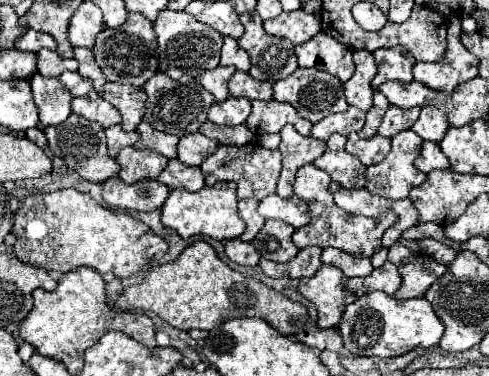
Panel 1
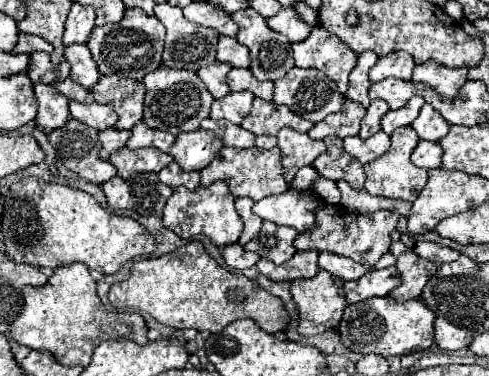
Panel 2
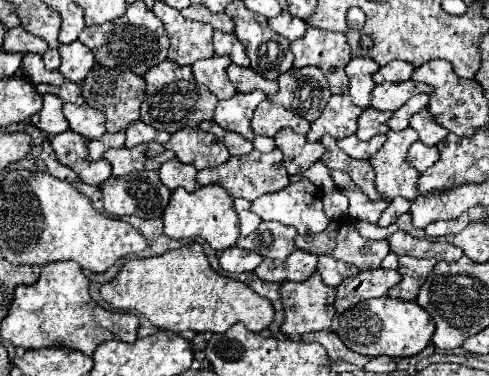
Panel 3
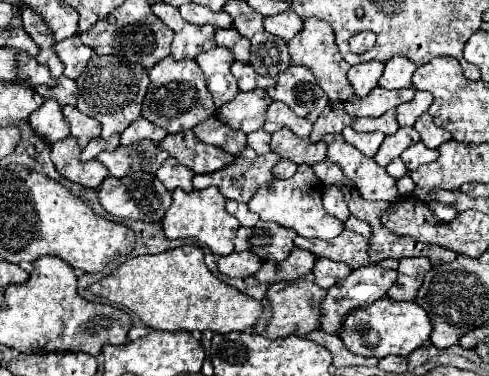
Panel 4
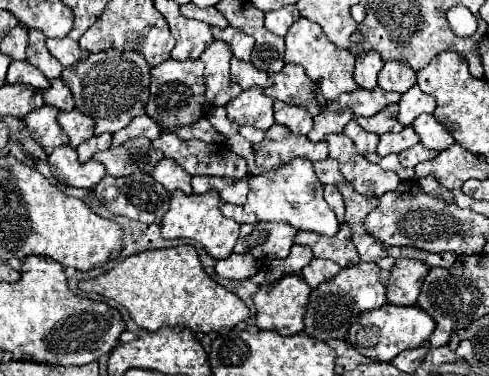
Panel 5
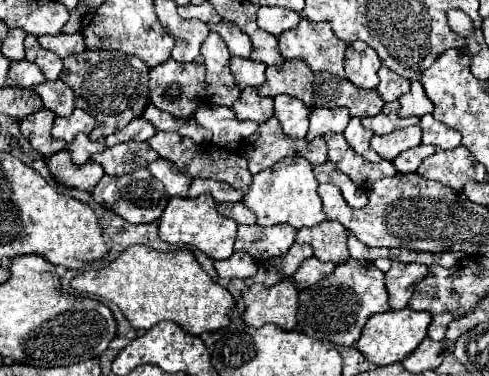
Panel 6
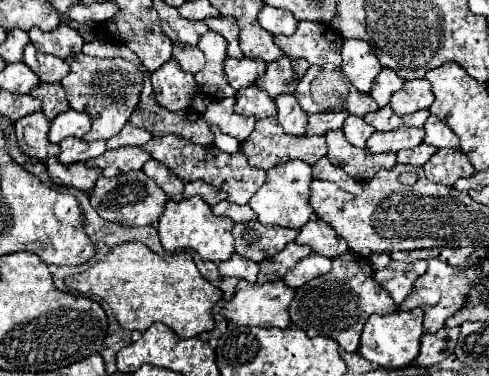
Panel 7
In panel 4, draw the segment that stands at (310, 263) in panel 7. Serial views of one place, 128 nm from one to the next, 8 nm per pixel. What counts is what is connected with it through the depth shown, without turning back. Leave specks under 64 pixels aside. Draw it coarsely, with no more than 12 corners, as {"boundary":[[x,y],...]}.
{"boundary":[[318,258],[312,276],[320,288],[330,288],[348,276],[346,264]]}

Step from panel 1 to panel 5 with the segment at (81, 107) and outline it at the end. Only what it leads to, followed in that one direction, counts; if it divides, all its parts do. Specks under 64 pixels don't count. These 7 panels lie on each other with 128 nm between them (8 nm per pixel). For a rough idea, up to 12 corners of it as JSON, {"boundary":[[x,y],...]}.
{"boundary":[[72,110],[58,114],[60,130],[70,146],[94,134],[90,116]]}

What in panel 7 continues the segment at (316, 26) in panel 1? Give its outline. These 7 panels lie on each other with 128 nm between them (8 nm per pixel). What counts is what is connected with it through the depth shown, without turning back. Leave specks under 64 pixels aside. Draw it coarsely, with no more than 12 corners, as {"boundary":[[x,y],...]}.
{"boundary":[[264,6],[260,26],[274,36],[294,34],[292,12]]}

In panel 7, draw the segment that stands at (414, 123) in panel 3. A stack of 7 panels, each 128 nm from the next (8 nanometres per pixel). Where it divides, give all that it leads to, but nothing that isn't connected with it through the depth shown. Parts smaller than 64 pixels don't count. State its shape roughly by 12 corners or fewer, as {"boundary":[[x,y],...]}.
{"boundary":[[436,116],[424,124],[424,142],[458,148],[458,136]]}

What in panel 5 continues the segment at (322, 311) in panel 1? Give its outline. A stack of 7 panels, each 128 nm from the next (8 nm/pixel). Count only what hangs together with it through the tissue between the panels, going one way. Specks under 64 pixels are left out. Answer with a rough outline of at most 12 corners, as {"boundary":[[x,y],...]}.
{"boundary":[[300,276],[262,284],[256,326],[282,336],[304,328],[310,286]]}

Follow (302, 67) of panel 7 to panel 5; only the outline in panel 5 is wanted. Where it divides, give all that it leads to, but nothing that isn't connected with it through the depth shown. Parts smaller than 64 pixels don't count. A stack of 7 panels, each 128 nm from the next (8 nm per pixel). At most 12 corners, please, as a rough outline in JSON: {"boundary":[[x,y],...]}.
{"boundary":[[286,64],[262,90],[268,98],[320,114],[326,98],[304,68]]}

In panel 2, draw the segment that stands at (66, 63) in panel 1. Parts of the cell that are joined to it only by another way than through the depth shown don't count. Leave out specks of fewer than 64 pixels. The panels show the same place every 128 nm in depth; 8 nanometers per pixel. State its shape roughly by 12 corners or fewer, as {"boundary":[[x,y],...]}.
{"boundary":[[44,52],[30,56],[32,82],[54,84],[68,78],[68,64],[54,66]]}

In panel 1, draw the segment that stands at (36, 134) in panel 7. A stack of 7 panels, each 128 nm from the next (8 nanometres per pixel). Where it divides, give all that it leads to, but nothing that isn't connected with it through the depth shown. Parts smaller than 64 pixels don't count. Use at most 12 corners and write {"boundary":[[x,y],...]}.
{"boundary":[[58,78],[30,80],[40,126],[62,124],[70,92]]}

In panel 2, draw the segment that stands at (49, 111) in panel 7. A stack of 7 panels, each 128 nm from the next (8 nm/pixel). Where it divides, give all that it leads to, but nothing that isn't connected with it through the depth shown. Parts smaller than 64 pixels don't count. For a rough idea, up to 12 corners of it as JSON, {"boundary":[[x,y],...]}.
{"boundary":[[72,78],[54,84],[68,100],[92,104],[90,90],[76,84]]}

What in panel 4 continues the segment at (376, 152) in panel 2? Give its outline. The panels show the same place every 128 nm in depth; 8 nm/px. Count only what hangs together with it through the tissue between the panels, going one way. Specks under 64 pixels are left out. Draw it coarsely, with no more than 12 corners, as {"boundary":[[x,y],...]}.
{"boundary":[[344,128],[342,136],[364,156],[374,158],[384,134],[356,134]]}

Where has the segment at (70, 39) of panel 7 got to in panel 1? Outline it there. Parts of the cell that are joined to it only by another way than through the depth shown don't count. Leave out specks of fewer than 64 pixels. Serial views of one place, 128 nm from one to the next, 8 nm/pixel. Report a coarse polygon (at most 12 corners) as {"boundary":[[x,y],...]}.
{"boundary":[[74,48],[80,62],[78,74],[90,78],[94,90],[106,84],[94,54],[88,48]]}

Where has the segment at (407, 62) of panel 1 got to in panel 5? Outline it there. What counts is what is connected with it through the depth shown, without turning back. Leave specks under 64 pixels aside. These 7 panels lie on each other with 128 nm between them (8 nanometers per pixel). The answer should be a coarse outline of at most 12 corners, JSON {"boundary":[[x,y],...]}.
{"boundary":[[386,62],[378,86],[404,94],[416,84],[416,72],[402,62]]}

